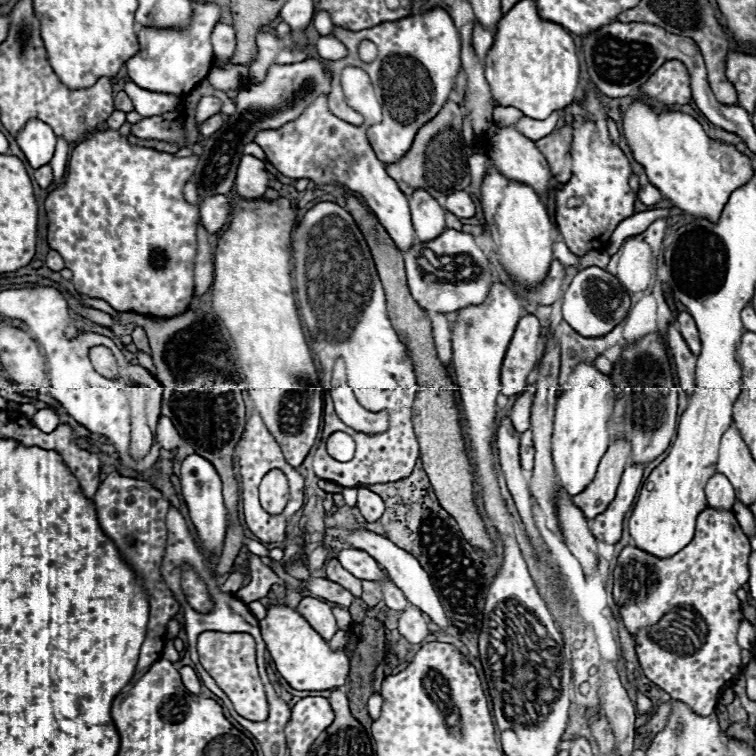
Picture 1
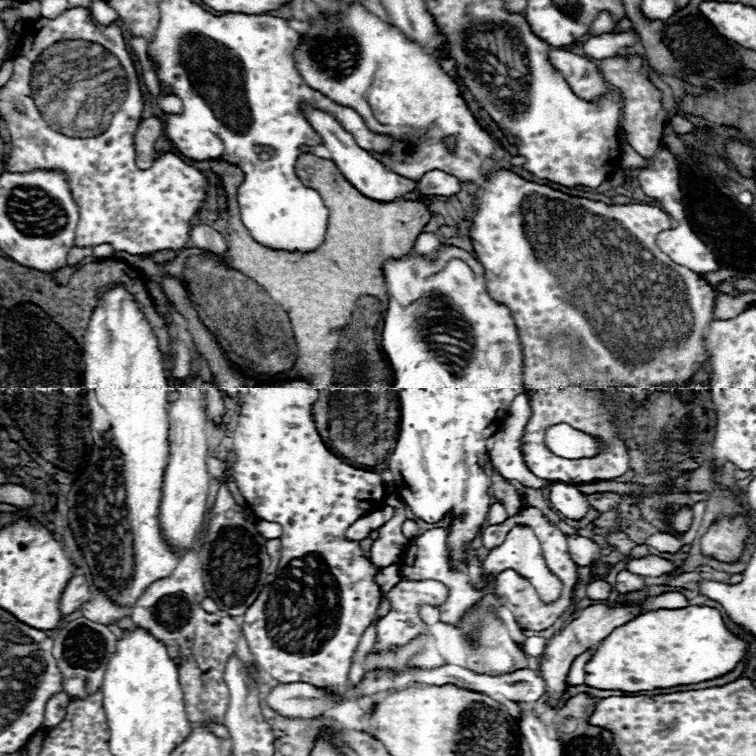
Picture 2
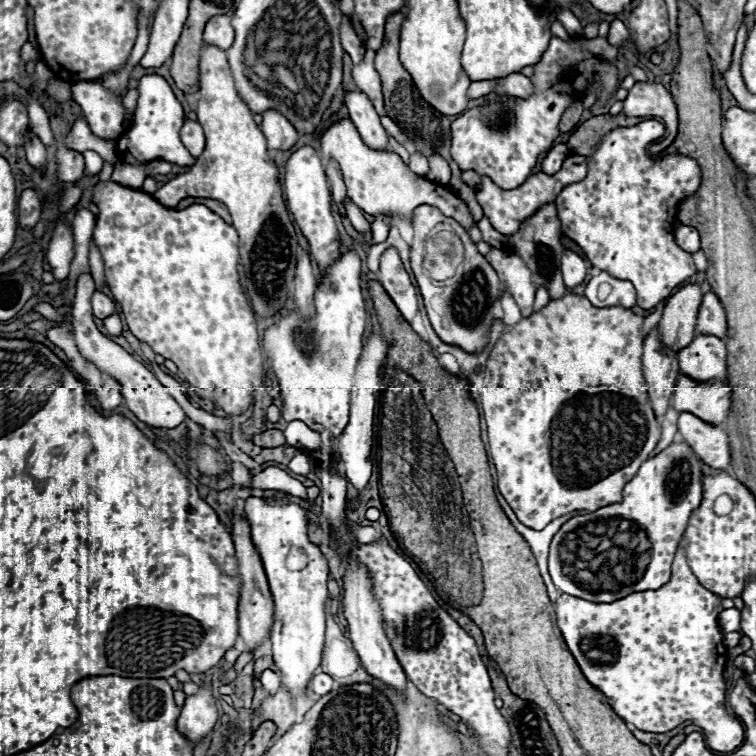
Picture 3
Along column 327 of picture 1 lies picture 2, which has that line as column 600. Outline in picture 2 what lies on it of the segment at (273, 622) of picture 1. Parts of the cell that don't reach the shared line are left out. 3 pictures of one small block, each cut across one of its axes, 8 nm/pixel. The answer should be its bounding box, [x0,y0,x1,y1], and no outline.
[586,606,748,692]

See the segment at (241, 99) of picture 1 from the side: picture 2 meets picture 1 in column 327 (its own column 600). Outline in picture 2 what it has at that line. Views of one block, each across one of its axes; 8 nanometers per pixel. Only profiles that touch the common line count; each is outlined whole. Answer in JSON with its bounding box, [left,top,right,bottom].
[548,50,608,102]

